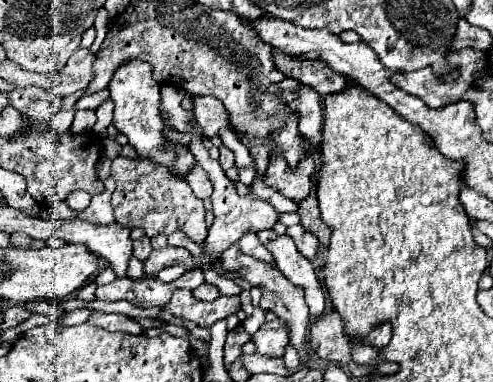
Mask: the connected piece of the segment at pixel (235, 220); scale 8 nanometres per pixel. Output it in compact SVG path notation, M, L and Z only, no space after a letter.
M194 130L187 131L192 137L192 142L189 145L189 151L195 155L197 163L205 169L205 173L209 175L209 179L213 181L213 195L211 195L211 201L213 201L213 213L215 213L215 223L211 225L209 229L209 235L207 235L207 243L205 243L205 255L209 255L211 259L219 257L227 247L231 247L233 243L237 243L241 239L241 235L245 235L247 231L263 231L263 229L273 229L275 223L279 221L281 213L273 209L271 203L259 199L257 195L253 195L251 191L241 197L237 191L235 191L235 185L227 179L225 171L221 169L221 165L217 161L213 161L209 157L209 151L203 147L201 143L201 135L197 135Z

